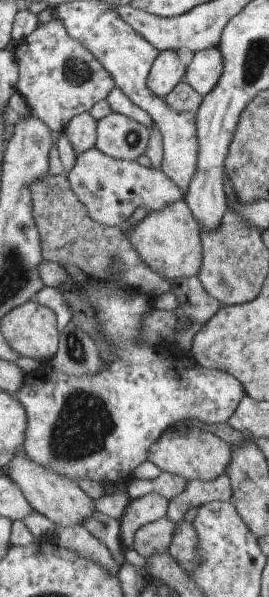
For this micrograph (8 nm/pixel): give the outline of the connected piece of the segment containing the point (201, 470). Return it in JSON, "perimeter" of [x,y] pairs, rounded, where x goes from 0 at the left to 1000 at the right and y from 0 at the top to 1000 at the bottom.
{"perimeter":[[[639,710],[558,745],[546,772],[599,787],[665,796],[688,804],[781,806],[833,792],[859,771],[862,749],[770,719],[706,710]]]}

